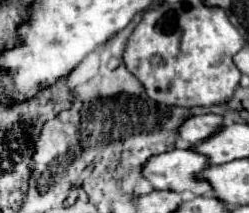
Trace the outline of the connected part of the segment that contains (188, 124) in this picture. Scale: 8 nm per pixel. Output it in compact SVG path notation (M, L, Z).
M193 115L191 119L185 119L179 125L179 137L189 143L195 145L203 139L207 139L209 135L213 135L223 123L223 117L219 115Z

